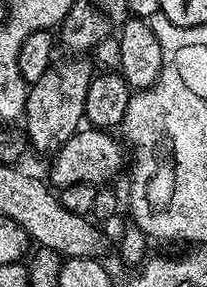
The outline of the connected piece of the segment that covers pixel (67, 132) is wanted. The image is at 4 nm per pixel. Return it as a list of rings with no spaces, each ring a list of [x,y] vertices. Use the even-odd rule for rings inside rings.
[[[70,56],[67,62],[55,61],[40,80],[29,83],[26,91],[25,137],[42,154],[53,155],[83,125],[86,117],[88,84],[96,70],[85,57]]]

